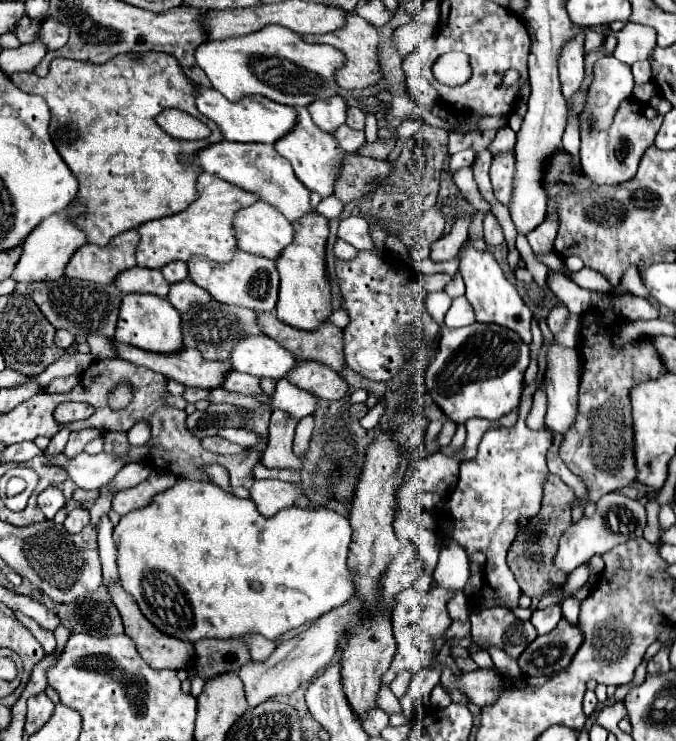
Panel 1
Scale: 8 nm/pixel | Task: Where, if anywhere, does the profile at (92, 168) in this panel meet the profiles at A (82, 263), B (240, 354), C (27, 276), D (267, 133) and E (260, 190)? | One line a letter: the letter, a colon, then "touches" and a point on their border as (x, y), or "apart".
A: touches (111, 239)
B: apart
C: touches (77, 215)
D: touches (205, 115)
E: touches (195, 151)

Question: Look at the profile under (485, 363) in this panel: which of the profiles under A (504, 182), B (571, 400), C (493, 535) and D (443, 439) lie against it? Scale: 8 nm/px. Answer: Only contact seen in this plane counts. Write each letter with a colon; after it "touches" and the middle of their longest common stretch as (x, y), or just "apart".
A: apart
B: apart
C: touches (520, 396)
D: touches (451, 420)

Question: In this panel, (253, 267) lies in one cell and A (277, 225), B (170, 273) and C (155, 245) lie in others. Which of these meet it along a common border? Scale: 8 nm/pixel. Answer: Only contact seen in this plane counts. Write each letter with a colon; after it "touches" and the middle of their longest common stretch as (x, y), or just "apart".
A: touches (257, 254)
B: touches (187, 269)
C: touches (211, 260)

